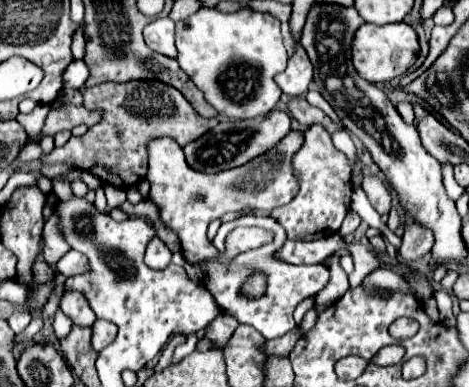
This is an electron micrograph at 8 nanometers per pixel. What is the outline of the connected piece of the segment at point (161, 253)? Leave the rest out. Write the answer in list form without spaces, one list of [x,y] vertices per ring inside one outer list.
[[[154,237],[150,243],[148,243],[148,249],[146,249],[146,255],[144,255],[144,261],[150,269],[166,269],[170,265],[170,259],[172,259],[172,253],[170,249],[158,239]]]

